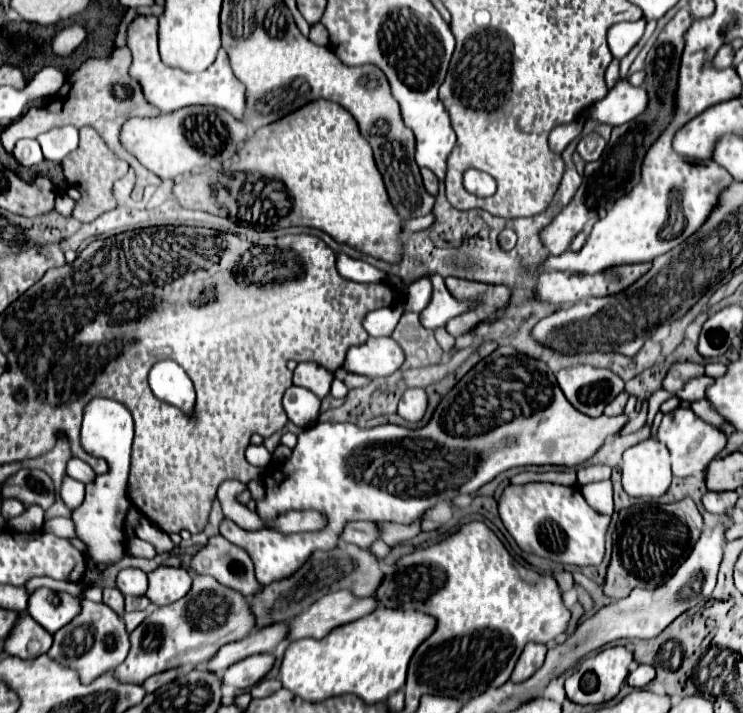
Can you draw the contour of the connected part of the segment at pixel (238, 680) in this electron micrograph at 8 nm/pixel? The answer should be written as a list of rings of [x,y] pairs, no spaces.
[[[268,654],[248,656],[242,662],[236,662],[228,670],[224,670],[220,676],[220,682],[222,682],[222,686],[234,686],[236,690],[252,688],[272,668],[272,662],[274,662],[274,658]]]

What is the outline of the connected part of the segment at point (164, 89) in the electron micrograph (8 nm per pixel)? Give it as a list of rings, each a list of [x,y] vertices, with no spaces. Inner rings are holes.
[[[140,16],[136,22],[132,22],[128,30],[128,48],[132,50],[132,66],[130,74],[142,84],[146,100],[156,106],[160,112],[170,114],[184,106],[216,106],[222,110],[228,110],[236,120],[244,122],[244,110],[246,110],[246,90],[238,78],[234,78],[228,56],[224,50],[218,52],[216,62],[200,74],[188,74],[180,68],[170,68],[160,60],[158,52],[158,18],[154,16]]]

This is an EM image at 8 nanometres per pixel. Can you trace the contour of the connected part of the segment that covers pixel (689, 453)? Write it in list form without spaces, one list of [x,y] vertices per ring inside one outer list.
[[[678,406],[676,410],[664,414],[656,438],[666,444],[666,448],[670,450],[672,456],[672,474],[676,478],[684,478],[684,476],[692,476],[692,474],[700,474],[708,468],[708,464],[716,458],[716,454],[726,446],[726,436],[712,428],[710,424],[702,422],[690,408],[682,408]]]

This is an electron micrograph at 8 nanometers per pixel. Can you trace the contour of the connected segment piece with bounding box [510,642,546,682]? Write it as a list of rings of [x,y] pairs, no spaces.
[[[530,642],[524,648],[524,652],[522,652],[522,656],[520,656],[520,660],[518,660],[518,664],[516,664],[510,680],[512,682],[524,682],[524,680],[528,680],[542,666],[544,656],[546,656],[546,646]]]

